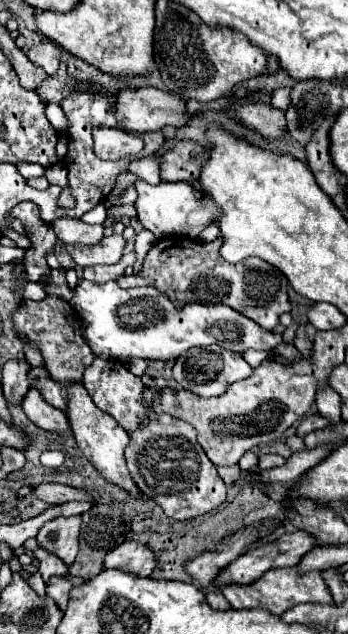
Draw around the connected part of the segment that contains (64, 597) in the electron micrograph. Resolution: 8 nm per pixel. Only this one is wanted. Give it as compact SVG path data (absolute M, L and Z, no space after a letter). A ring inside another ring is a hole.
M52 576L50 582L46 584L46 594L50 598L54 598L54 602L58 604L58 608L64 612L64 606L68 604L68 594L72 590L74 582L68 578L60 578L60 576Z

